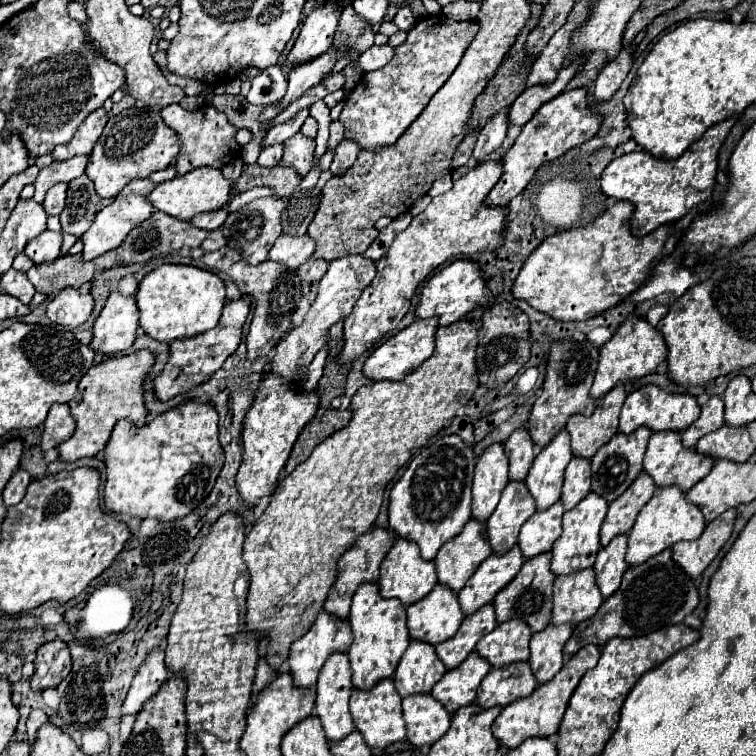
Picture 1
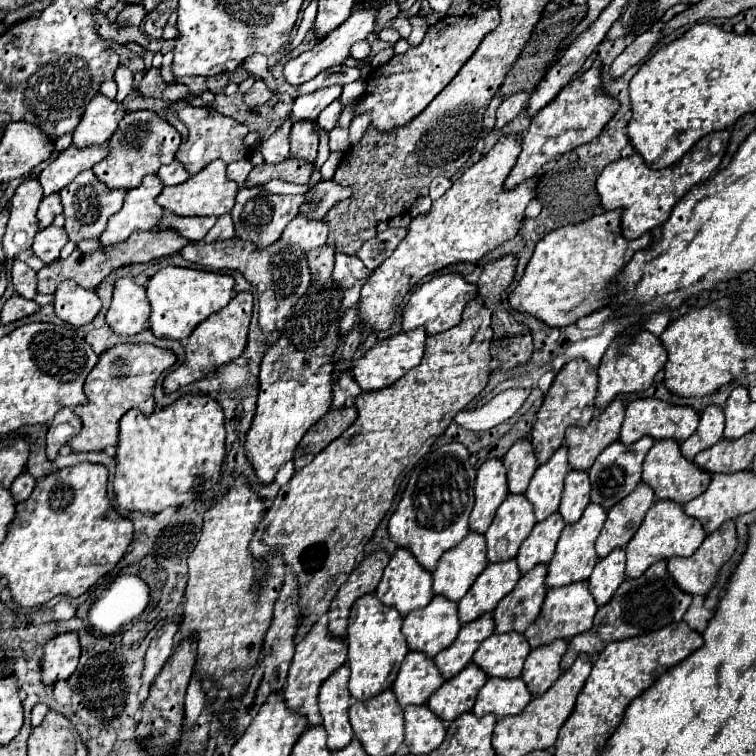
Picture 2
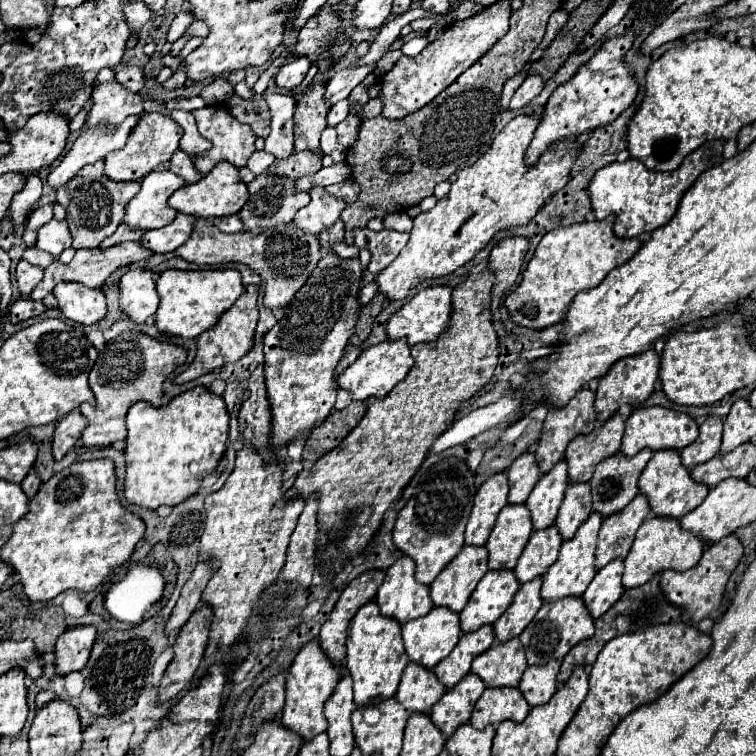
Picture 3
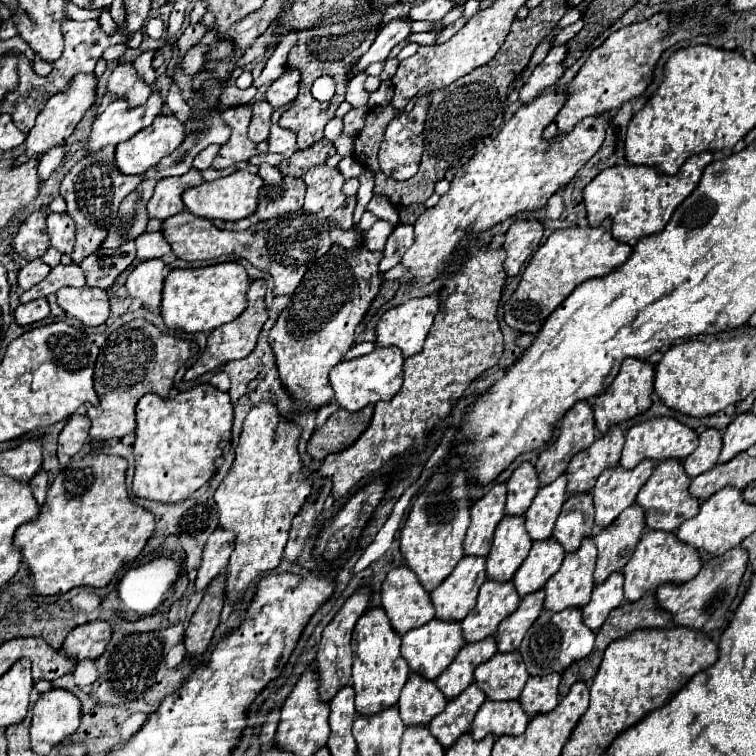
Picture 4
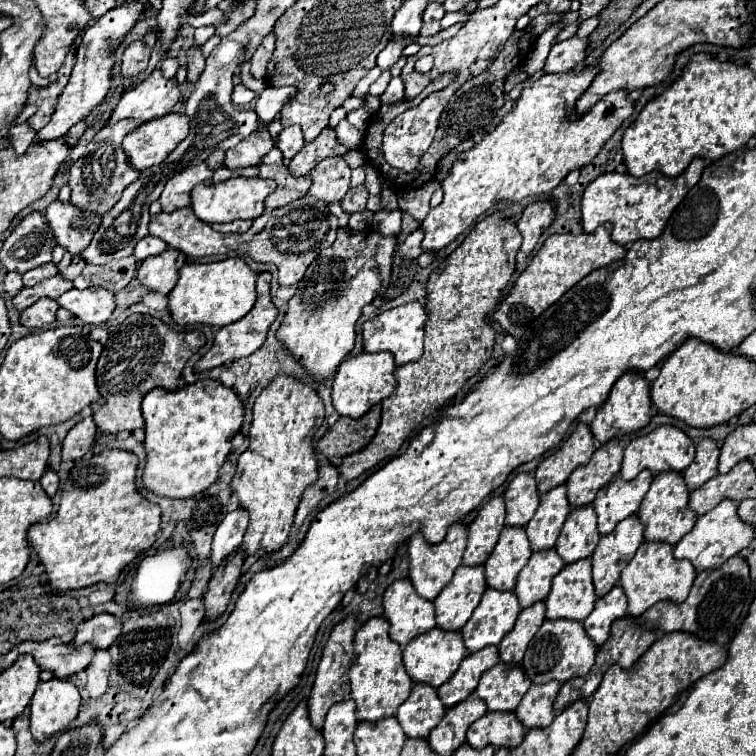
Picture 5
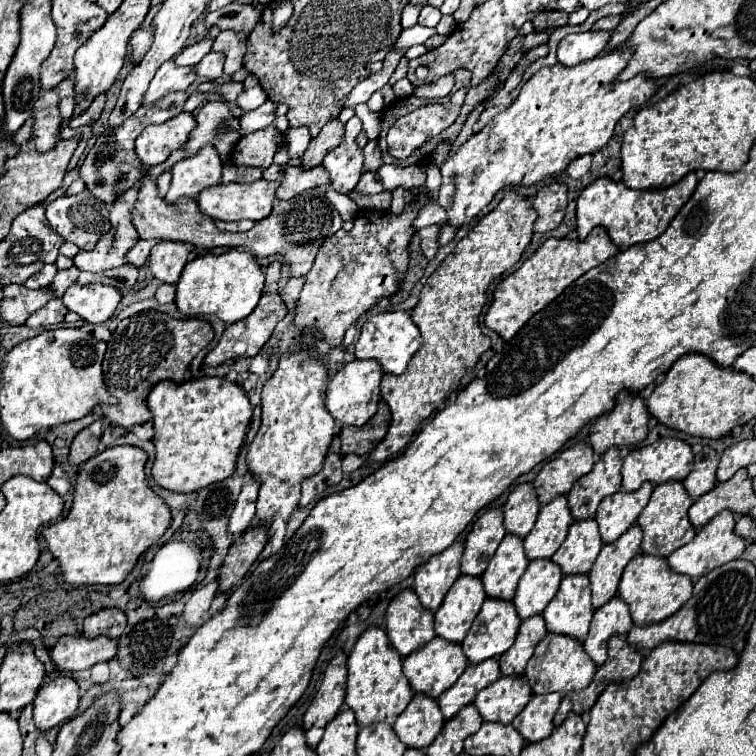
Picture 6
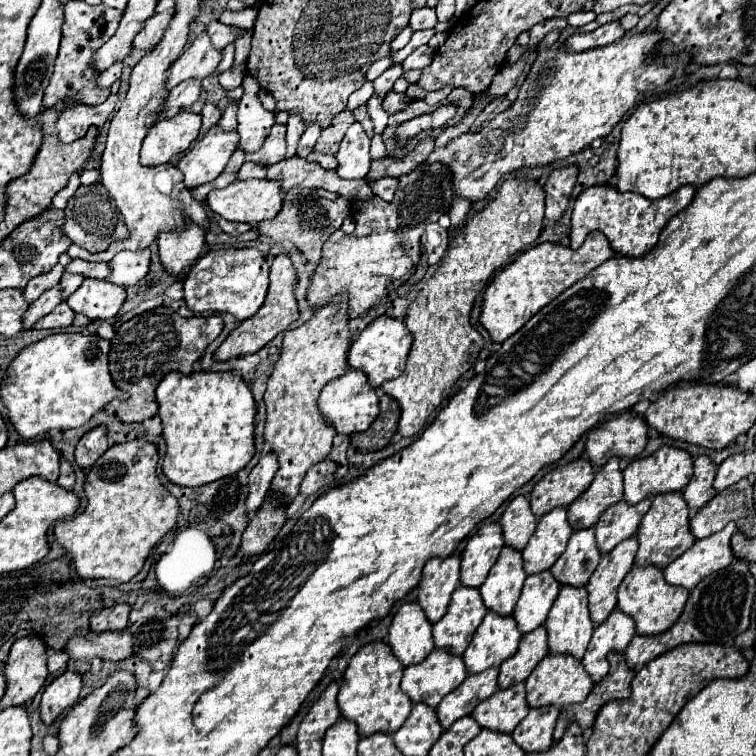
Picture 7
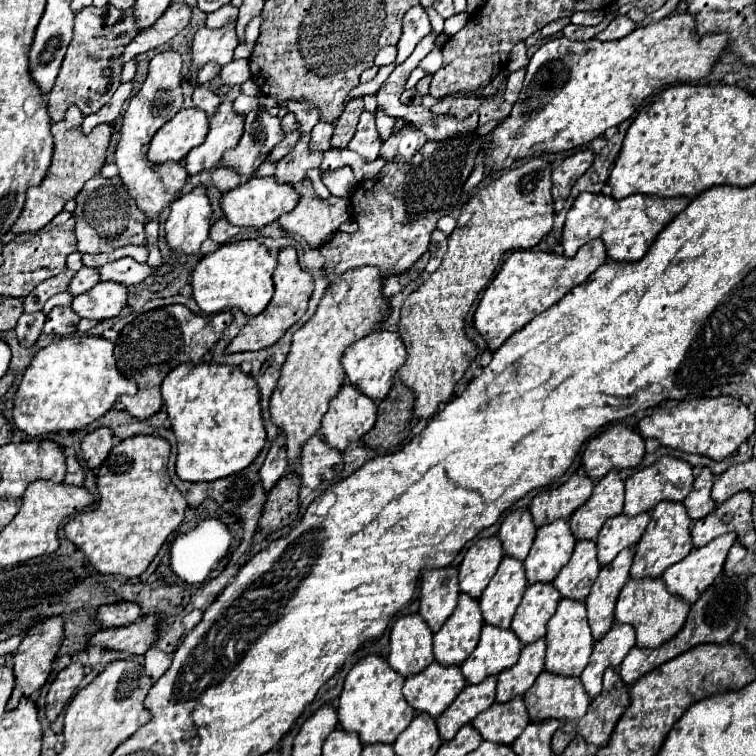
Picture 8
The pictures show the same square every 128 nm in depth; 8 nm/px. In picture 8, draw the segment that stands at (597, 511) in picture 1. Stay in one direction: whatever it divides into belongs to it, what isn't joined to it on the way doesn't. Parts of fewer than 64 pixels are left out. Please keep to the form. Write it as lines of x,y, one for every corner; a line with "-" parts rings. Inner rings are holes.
562,598
558,602
556,614
548,620
546,642
548,642
546,668
556,672
556,674
574,674
574,676
580,676
582,670
586,668
588,660
590,660
592,646
594,646
594,638
592,638
588,620
586,620
586,604
580,602
580,600

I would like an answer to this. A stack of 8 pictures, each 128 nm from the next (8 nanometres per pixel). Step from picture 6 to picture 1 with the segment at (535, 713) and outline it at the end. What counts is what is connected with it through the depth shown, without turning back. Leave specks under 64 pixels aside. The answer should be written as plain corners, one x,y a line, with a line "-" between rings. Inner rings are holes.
550,624
542,632
532,634
530,664
538,684
548,682
564,666
564,644
572,634
572,624

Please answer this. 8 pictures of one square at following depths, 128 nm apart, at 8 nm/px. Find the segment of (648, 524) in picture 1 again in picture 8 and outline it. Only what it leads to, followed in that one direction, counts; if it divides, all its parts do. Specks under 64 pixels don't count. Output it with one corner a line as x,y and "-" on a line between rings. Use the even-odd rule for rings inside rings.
630,578
618,596
614,618
616,622
626,622
634,626
636,646
656,648
664,644
664,640
670,640
682,628
688,608
690,604
684,598
666,590
666,584
662,578
638,578
638,580

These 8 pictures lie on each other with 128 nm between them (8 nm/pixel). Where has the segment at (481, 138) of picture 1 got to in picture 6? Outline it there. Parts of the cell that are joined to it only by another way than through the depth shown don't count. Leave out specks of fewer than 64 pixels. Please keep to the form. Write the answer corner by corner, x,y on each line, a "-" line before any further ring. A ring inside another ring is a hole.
582,32
582,34
568,34
556,50
558,64
562,66
576,66
580,62
596,58
606,42
610,40
610,32

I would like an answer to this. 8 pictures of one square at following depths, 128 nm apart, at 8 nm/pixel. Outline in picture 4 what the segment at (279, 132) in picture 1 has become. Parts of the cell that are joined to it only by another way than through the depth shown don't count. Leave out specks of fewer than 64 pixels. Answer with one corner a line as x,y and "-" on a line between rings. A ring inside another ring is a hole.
396,18
392,22
388,22
376,36
374,44
370,46
370,50
358,60
358,64
350,70
350,78
366,72
366,68
374,62
384,62
390,54
390,50
402,42
406,36
410,34
410,24
408,24
408,18

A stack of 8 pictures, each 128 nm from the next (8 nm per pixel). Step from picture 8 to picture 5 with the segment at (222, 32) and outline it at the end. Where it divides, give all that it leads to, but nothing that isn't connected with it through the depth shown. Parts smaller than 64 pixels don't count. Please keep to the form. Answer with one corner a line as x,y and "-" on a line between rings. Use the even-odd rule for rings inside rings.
154,70
138,86
122,92
106,124
120,120
138,120
140,124
166,116
180,100
180,88
172,80
164,78
160,70

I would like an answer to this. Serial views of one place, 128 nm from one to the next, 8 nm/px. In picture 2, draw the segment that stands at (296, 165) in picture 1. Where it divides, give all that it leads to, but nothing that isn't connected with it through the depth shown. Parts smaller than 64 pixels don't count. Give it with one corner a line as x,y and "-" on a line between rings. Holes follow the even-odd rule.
300,122
290,132
290,158
314,162
318,152
318,134
312,132
312,122

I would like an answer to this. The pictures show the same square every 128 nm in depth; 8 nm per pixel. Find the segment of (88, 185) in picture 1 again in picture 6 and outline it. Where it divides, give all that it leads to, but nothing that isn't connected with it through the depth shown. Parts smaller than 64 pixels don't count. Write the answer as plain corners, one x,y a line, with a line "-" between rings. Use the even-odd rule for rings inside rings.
182,92
180,96
166,96
164,100
160,100
160,104
154,104
152,108
138,108
130,118
126,118
120,126
108,126
98,138
96,144
90,148
90,152
86,154
84,162
80,164
80,178
86,182
86,190
98,198
104,204
112,204
116,200
116,188
122,180
122,166
124,164
134,164
138,162
138,156
134,152
134,140
138,138
138,134
150,126
150,124
162,124
166,120
170,120
172,116
180,114
184,110
184,102
188,98
188,92
-
74,266
68,268
68,270
58,270
58,274
52,282
52,288
56,288
56,294
62,296
70,286
74,286
76,280
78,280
78,274
80,274
80,270
76,270

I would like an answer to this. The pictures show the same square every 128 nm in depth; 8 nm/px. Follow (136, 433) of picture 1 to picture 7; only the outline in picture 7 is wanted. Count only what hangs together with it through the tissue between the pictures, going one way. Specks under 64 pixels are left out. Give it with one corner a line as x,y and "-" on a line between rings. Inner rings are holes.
172,372
172,374
164,376
164,380
158,384
158,388
156,388
156,402
158,402
158,416
162,418
162,438
166,442
166,456
164,456
164,462
162,462
162,472
164,472
164,476
172,484
176,484
176,486
190,486
190,488
204,486
204,484
210,484
214,480
226,478
230,474
236,474
252,458
252,454
254,454
254,416
256,416
256,404
254,404
254,396
252,396
250,388
246,386
246,382
240,376
236,376
232,372
194,372
194,374
188,374
188,376
180,376
178,372

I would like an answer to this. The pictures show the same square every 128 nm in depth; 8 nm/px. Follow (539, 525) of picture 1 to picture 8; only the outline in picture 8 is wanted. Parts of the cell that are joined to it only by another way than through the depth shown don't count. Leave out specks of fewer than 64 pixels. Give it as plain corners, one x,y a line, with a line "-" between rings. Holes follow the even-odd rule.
552,582
530,584
524,592
524,598
512,618
512,630
522,644
544,638
546,622
556,612
560,592
556,592

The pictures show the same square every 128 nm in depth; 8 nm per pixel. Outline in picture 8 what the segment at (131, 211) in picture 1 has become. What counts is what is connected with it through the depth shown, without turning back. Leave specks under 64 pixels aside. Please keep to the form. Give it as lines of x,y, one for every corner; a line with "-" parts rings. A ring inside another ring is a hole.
232,100
220,104
218,112
210,118
206,140
192,148
184,158
186,172
190,176
198,174
200,170
214,170
222,164
224,152
232,150
242,136
242,118
244,116
232,110

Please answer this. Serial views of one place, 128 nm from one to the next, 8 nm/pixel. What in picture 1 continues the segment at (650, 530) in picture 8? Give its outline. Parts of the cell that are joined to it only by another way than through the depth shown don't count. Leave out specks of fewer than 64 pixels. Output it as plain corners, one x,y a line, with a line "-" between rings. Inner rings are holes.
654,432
650,436
646,456
644,456
644,472
652,476
656,486
680,486
682,490
692,488
698,480
702,480
714,466
712,456
700,454
694,448
686,448
680,440
680,432

